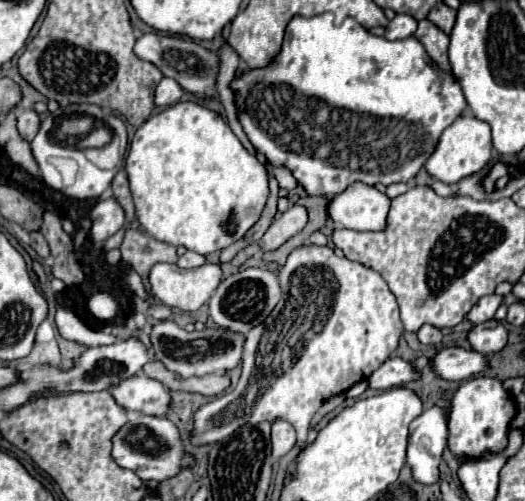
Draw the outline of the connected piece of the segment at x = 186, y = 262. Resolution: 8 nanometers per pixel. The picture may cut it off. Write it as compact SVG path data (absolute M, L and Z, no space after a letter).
M185 252L177 262L179 268L197 268L197 266L203 266L203 264L205 264L205 256L201 256L197 252Z

